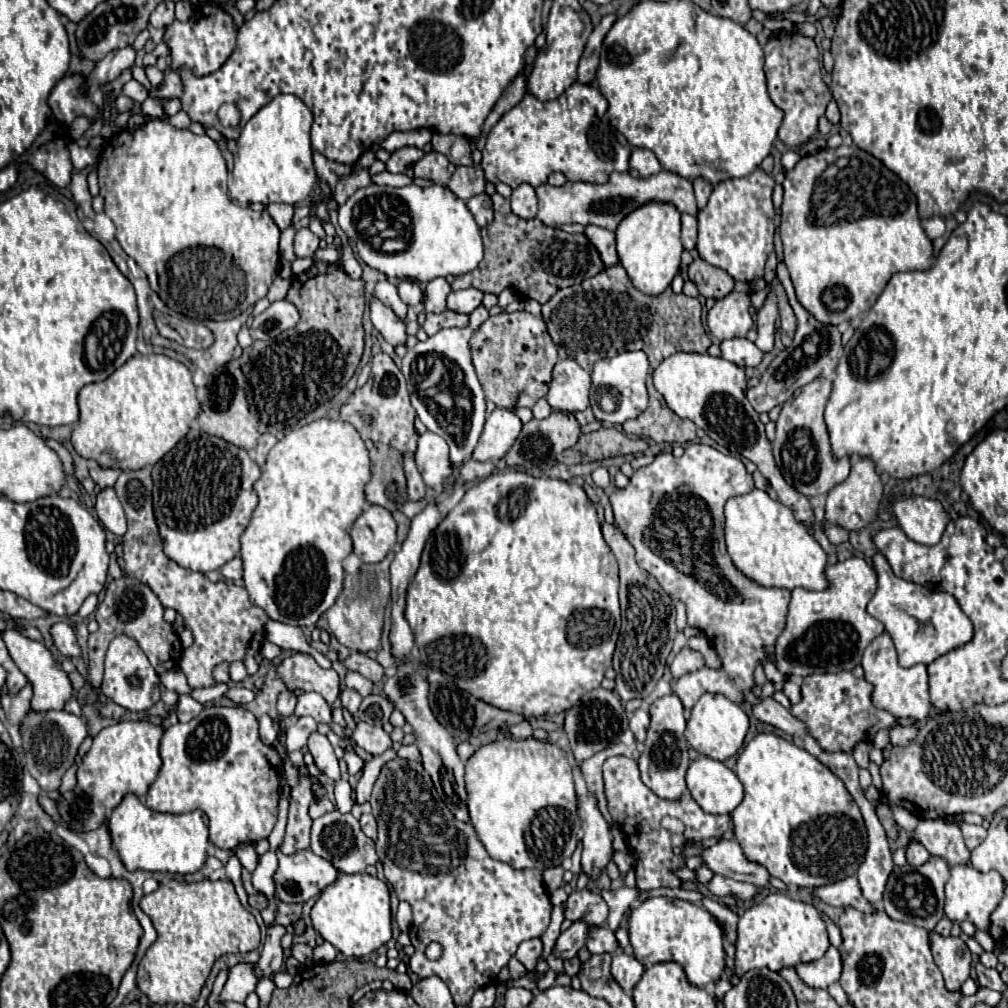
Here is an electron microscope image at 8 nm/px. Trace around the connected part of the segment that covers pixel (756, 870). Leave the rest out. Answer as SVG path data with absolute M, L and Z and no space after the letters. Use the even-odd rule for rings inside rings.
M719 840L715 846L707 848L701 856L705 860L705 866L709 866L715 874L749 882L759 888L769 886L767 868L747 860L737 840Z

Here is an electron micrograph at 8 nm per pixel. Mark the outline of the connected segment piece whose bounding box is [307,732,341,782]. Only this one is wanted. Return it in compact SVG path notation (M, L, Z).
M313 732L309 736L309 752L313 754L315 758L315 764L323 770L325 776L329 776L331 780L339 780L341 778L341 770L339 770L339 762L337 762L337 756L333 752L333 746L329 744L327 736L319 734L319 732Z

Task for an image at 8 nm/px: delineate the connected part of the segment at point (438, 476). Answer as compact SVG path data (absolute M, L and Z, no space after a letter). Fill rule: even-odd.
M429 430L419 436L415 460L423 482L433 490L445 488L455 478L455 470L449 464L449 444Z

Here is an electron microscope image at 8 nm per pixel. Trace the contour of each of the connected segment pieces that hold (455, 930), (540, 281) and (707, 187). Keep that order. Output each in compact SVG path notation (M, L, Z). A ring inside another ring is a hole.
M403 758L387 762L373 786L369 804L379 824L375 846L385 868L385 878L395 888L399 900L409 902L413 908L409 938L415 946L415 954L409 958L409 968L419 978L439 976L447 984L455 1004L467 1006L479 988L497 980L499 970L509 964L509 958L523 940L537 938L547 930L551 920L551 900L543 886L541 872L537 868L515 870L505 862L493 860L481 844L475 828L455 820L455 816L443 804L421 762L409 762ZM429 940L443 946L443 956L437 962L429 962L425 956Z
M497 192L491 196L491 200L495 220L481 230L485 260L481 260L481 264L473 272L457 276L451 284L453 290L465 290L473 286L481 292L499 294L503 288L515 288L519 296L533 298L539 304L545 304L559 288L579 284L605 268L597 248L587 240L585 234L565 234L563 230L541 224L539 218L521 220L509 208L509 200ZM487 248L489 248L489 272L487 272Z
M701 176L697 180L693 180L693 186L695 186L695 198L697 198L697 206L703 208L709 200L709 194L713 190L713 186L707 182L707 180L701 180Z

